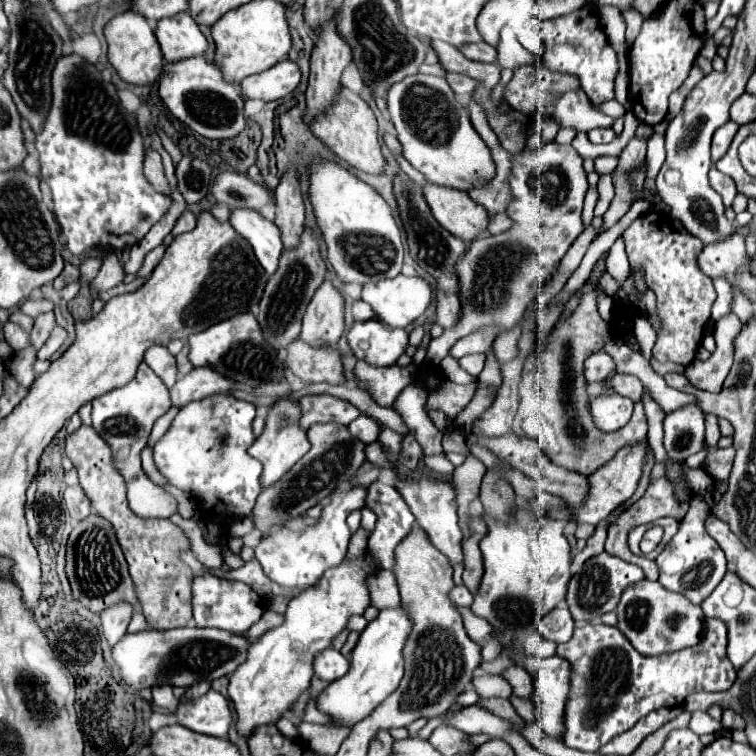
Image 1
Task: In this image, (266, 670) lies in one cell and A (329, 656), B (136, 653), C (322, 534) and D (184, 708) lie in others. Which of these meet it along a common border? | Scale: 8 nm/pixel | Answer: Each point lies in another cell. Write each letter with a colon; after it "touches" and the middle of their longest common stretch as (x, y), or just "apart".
A: touches (315, 657)
B: touches (242, 662)
C: touches (328, 570)
D: touches (232, 709)

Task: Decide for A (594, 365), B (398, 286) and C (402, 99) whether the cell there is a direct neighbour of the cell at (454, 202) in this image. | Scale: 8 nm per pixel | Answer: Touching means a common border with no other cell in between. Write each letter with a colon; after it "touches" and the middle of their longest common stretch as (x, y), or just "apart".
A: apart
B: apart
C: touches (446, 187)

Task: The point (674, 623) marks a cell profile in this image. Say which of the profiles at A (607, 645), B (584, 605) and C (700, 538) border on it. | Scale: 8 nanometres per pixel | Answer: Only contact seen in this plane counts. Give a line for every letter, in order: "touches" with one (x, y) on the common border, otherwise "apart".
A: touches (662, 654)
B: touches (624, 590)
C: touches (678, 593)

